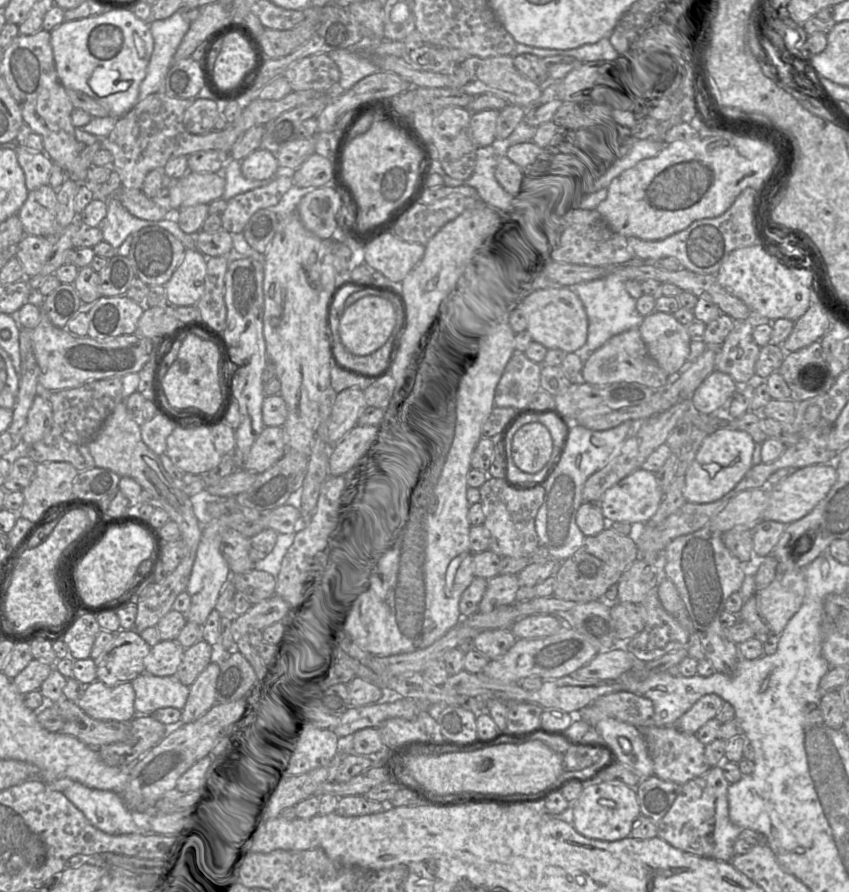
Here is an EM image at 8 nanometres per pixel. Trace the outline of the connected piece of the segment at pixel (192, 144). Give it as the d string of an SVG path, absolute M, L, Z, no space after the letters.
M165 92L150 94L124 116L117 118L116 125L103 142L103 148L113 156L112 169L121 179L122 188L142 190L146 175L154 169L163 169L166 163L178 156L189 156L199 151L222 151L230 153L233 145L244 133L228 125L222 131L205 135L189 133L183 124L184 112L194 99L172 98Z

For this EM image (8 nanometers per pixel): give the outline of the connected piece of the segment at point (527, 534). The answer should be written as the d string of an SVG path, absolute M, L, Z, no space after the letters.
M488 477L479 487L479 492L485 515L483 525L490 533L489 550L500 557L529 558L539 546L535 518L544 501L545 488L517 491L508 487L501 478Z

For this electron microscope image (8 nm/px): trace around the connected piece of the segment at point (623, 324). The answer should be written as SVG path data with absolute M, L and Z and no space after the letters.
M609 275L602 279L570 287L580 298L588 318L586 343L578 352L575 352L579 353L583 365L594 351L602 347L613 336L633 328L638 328L642 323L644 317L637 310L636 300L626 290L626 281L628 280L619 278L616 275Z

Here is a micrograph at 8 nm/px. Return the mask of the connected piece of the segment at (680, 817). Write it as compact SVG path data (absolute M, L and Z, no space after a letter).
M720 765L680 787L674 803L657 823L657 836L672 847L698 857L731 862L740 828L729 818L728 786Z

